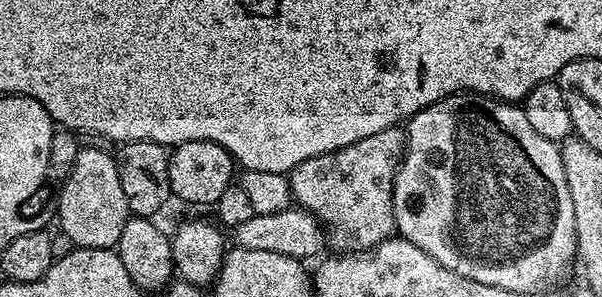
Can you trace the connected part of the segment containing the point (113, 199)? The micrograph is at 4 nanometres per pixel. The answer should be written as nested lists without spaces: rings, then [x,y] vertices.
[[[82,148],[79,156],[75,156],[75,168],[60,183],[61,195],[57,198],[55,218],[61,221],[61,230],[73,241],[74,247],[82,250],[112,250],[116,247],[119,236],[123,236],[125,221],[130,218],[131,211],[127,204],[127,196],[123,196],[123,183],[119,180],[117,159],[113,154],[108,154],[95,148]]]

